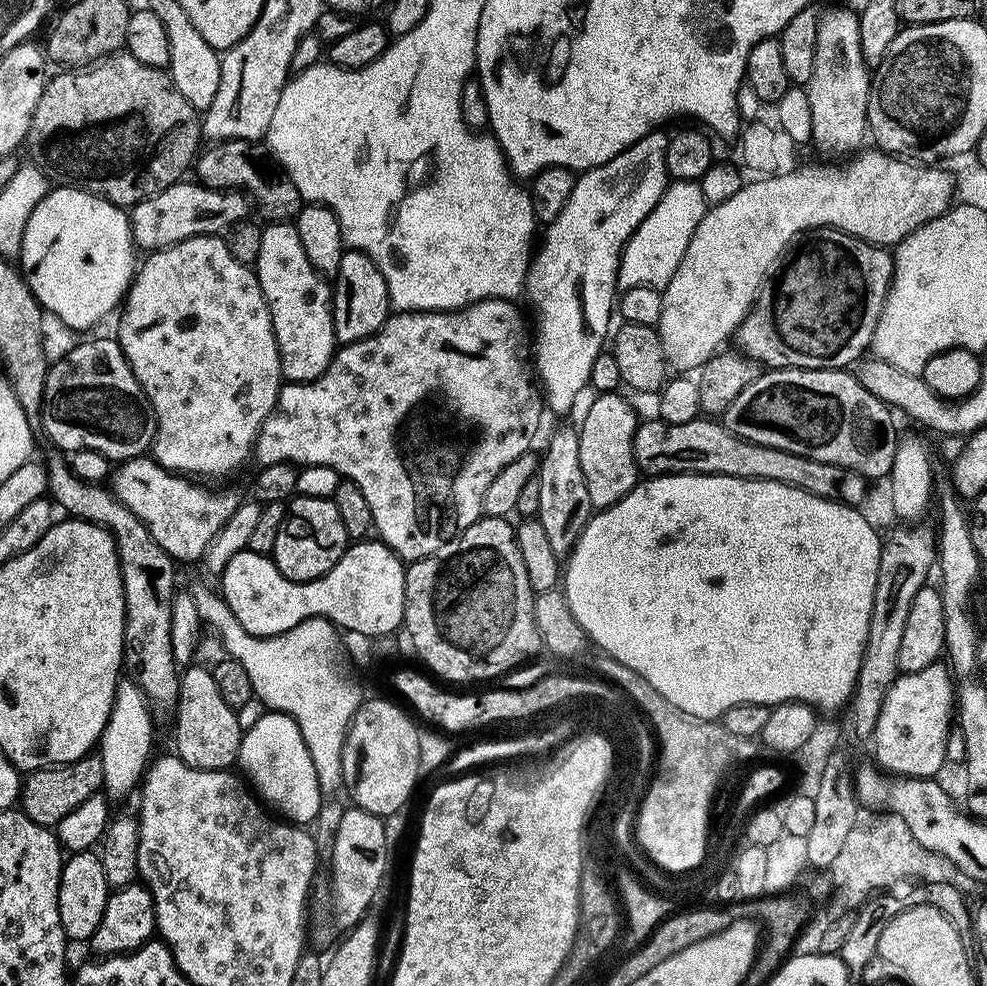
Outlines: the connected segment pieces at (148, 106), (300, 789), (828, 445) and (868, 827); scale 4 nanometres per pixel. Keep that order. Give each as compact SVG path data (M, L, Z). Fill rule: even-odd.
M121 50L113 55L102 57L95 64L57 72L60 73L53 80L51 77L45 83L42 94L38 98L38 106L32 115L26 141L27 147L32 147L40 155L40 158L38 158L39 163L53 177L55 177L54 175L61 176L64 179L61 181L77 188L82 188L86 192L92 192L95 196L103 196L105 200L109 200L117 208L128 210L131 209L133 204L145 200L147 196L153 196L156 192L161 192L163 188L168 188L171 184L177 183L183 177L180 175L187 168L189 171L193 167L198 155L198 149L201 147L202 116L194 106L190 106L190 102L186 102L186 98L182 98L182 94L174 86L171 75L165 69L146 66L146 62L138 62L138 58L134 58L126 50Z
M267 711L262 713L262 715L250 728L243 733L243 736L241 737L240 741L240 748L239 748L239 754L237 756L237 763L239 768L241 767L244 772L243 775L249 780L249 783L251 782L256 786L255 791L257 792L257 795L269 806L272 807L274 810L275 808L279 811L277 812L283 819L286 819L289 823L293 823L297 826L308 826L312 823L315 823L315 820L317 818L317 814L319 814L319 810L322 806L322 803L324 801L324 795L322 795L322 792L320 790L320 780L318 778L318 772L320 772L319 767L316 765L315 762L313 762L313 759L310 758L310 752L309 748L305 744L305 740L302 738L301 731L298 730L297 723L294 722L292 718L290 718L288 715L282 713L282 712L273 712L273 711Z
M774 368L764 370L756 380L750 382L730 402L723 412L722 423L725 428L729 428L738 438L754 442L758 446L770 446L783 452L798 454L811 460L817 460L823 464L833 464L834 466L849 468L850 470L854 470L859 476L875 482L881 477L887 477L892 471L892 463L894 462L894 454L896 453L896 441L898 439L898 431L896 432L896 424L892 421L892 415L894 415L893 409L889 405L882 403L878 398L874 398L874 394L870 394L870 390L866 390L866 386L862 386L856 381L855 375L851 371L839 368Z
M866 806L858 808L854 824L834 862L828 867L828 872L835 886L832 903L840 912L856 910L870 895L891 889L888 887L910 878L941 886L958 886L964 880L948 859L926 849L913 838L900 816L892 813L877 814Z

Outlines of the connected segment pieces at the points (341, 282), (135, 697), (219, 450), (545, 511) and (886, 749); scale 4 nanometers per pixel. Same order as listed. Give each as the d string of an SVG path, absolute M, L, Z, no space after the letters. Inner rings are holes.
M345 251L332 288L332 317L337 341L341 345L353 344L374 336L387 322L389 315L388 283L378 266L374 266L374 262L365 252Z
M121 682L116 686L116 700L112 703L112 713L104 732L100 735L98 755L104 775L103 791L109 801L124 800L137 791L142 777L153 759L152 716L150 705L140 691L139 683Z
M223 235L195 236L186 238L169 248L160 248L147 257L148 261L139 265L138 271L126 293L126 299L122 304L120 316L120 333L118 339L130 366L134 370L136 380L144 387L144 392L152 402L152 410L156 413L156 439L150 449L151 455L157 464L163 468L169 468L171 472L187 474L192 478L204 478L200 476L228 476L244 459L249 459L256 443L256 433L261 424L273 408L282 387L282 373L280 370L280 351L272 325L272 315L268 304L264 301L264 295L260 289L260 283L255 271L249 265L238 262L234 254L226 246Z
M560 428L548 440L548 449L538 464L539 501L538 519L542 530L546 530L546 539L550 541L550 550L554 550L557 557L567 557L572 547L576 545L576 539L584 533L584 527L588 525L594 509L590 502L590 494L586 494L586 478L582 474L582 466L578 458L578 442L580 441L577 429Z
M937 662L917 672L906 672L896 677L886 690L881 713L874 733L876 760L883 771L897 777L935 777L948 759L948 733L954 720L954 676L943 663Z

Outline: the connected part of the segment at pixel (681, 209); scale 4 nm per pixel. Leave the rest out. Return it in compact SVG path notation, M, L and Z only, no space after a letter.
M690 180L669 183L658 206L646 214L642 226L634 230L624 247L616 279L621 289L650 286L662 290L670 278L674 278L674 270L678 270L678 262L682 262L682 254L686 254L686 246L690 246L690 238L694 238L694 230L698 222L702 222L706 211L704 192L700 187L699 183Z

